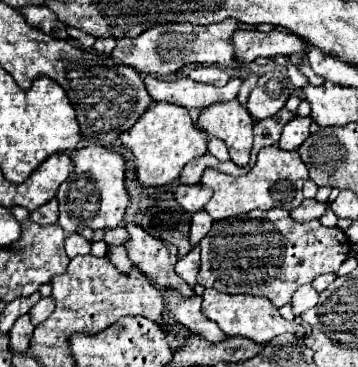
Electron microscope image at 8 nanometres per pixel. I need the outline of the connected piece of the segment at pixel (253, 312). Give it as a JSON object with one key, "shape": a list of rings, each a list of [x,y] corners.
{"shape":[[[204,290],[202,294],[202,312],[206,318],[214,320],[220,330],[226,336],[242,336],[242,338],[250,338],[258,344],[266,344],[268,340],[272,340],[278,334],[284,332],[292,332],[292,334],[302,334],[302,326],[296,322],[288,322],[280,316],[278,308],[262,296],[248,296],[248,294],[220,294],[218,290]]]}

